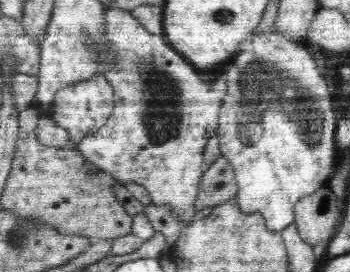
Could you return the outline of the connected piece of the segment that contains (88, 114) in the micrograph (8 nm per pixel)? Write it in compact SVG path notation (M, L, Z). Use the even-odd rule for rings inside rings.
M104 76L92 77L91 80L78 81L74 85L63 86L55 94L52 104L44 109L35 102L34 106L40 114L46 114L58 126L68 132L71 144L78 144L87 134L104 126L108 117L112 114L115 105L114 91L111 84Z

